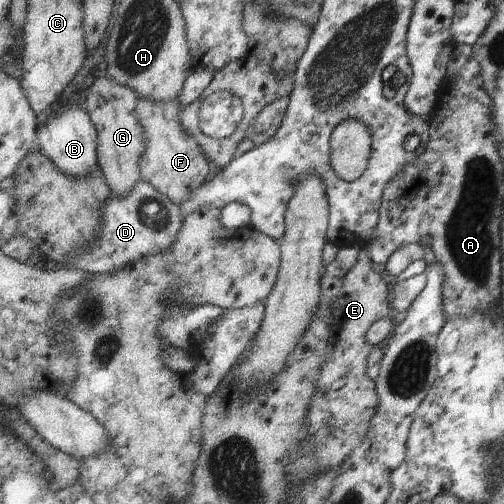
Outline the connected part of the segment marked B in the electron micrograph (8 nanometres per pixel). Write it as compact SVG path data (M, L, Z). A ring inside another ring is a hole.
M70 105L58 108L53 112L47 108L42 115L37 136L40 150L59 166L59 170L73 178L87 178L98 164L99 138L97 129L84 106Z

